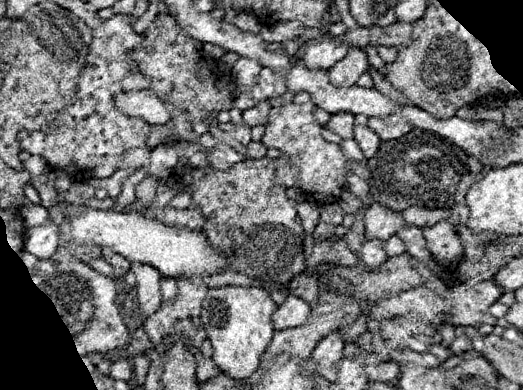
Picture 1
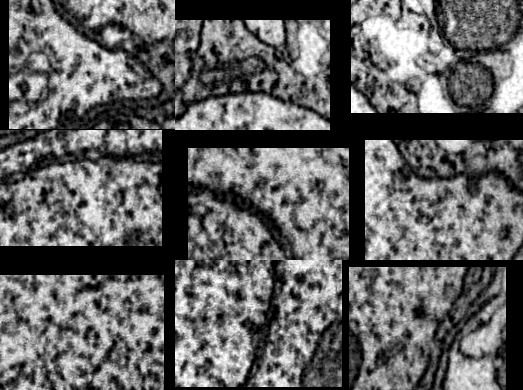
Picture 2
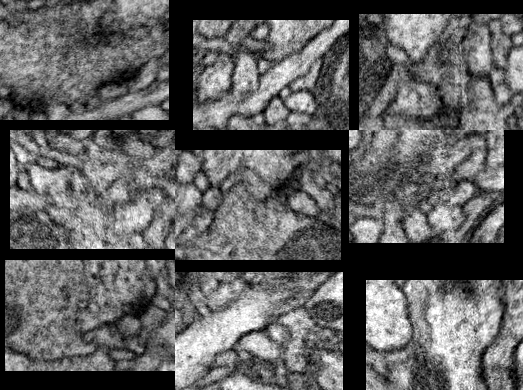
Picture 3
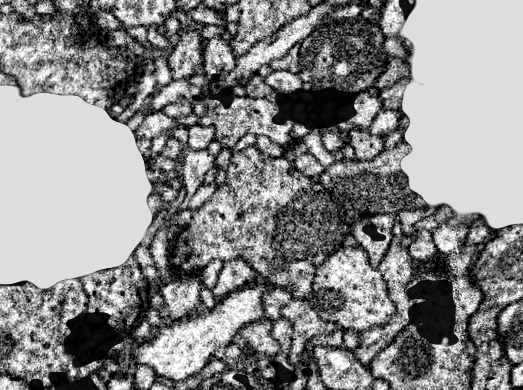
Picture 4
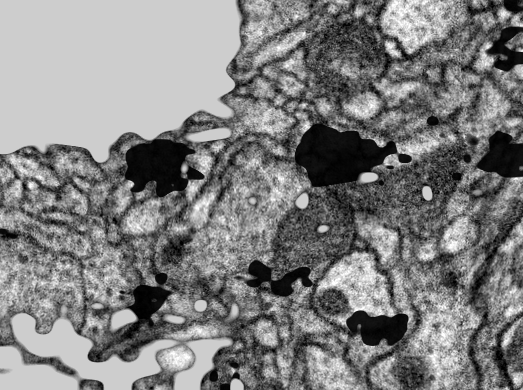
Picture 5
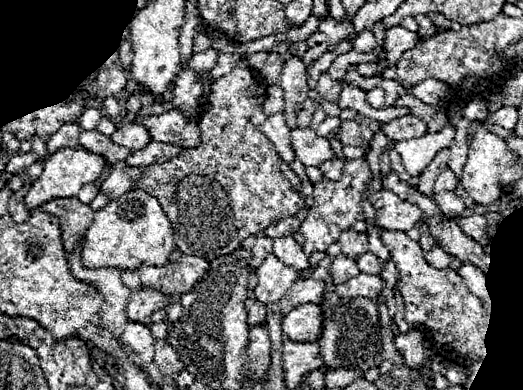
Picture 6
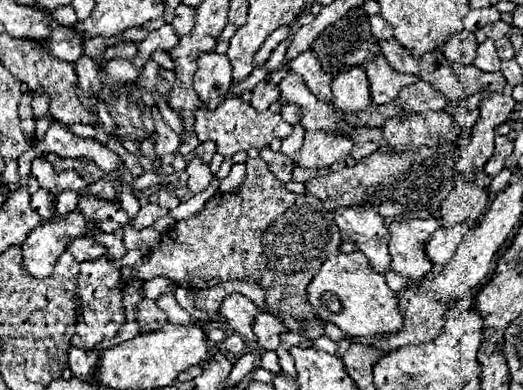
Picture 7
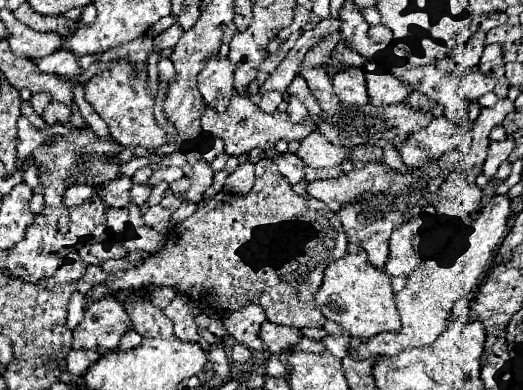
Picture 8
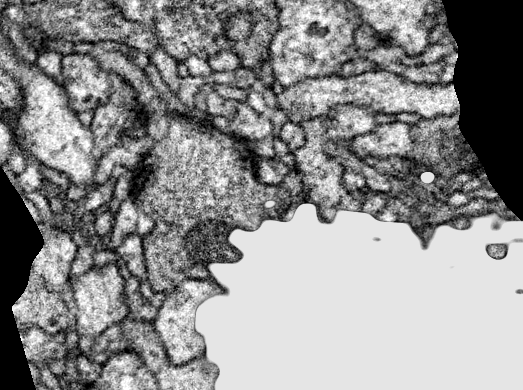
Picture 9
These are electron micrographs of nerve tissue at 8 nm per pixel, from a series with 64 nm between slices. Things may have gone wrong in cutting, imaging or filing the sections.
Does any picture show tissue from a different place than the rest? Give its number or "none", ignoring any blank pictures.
2

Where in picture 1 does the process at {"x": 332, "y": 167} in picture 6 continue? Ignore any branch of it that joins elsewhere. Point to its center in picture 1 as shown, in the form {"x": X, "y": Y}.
{"x": 256, "y": 115}

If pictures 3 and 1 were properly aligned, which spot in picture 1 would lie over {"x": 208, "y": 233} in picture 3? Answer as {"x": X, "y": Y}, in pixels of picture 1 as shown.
{"x": 229, "y": 166}

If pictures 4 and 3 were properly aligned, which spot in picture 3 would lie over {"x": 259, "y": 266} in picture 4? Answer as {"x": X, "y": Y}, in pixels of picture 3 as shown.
{"x": 259, "y": 286}

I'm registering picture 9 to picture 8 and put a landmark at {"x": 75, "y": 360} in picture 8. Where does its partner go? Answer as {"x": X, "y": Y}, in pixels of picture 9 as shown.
{"x": 50, "y": 63}

